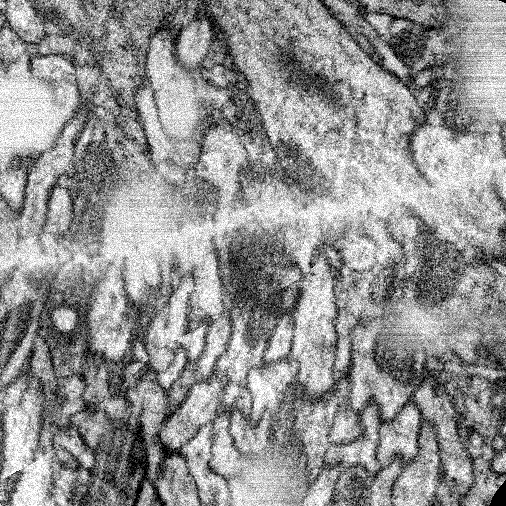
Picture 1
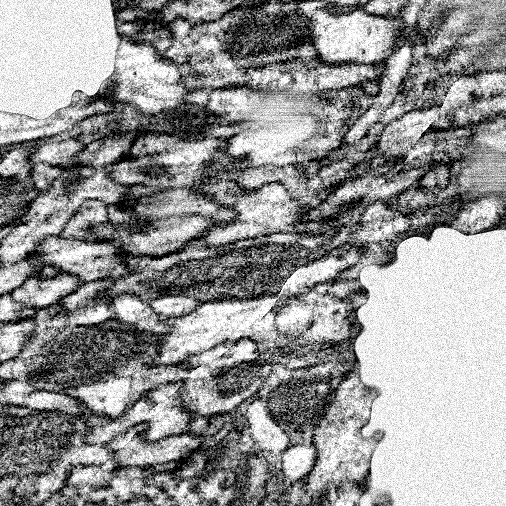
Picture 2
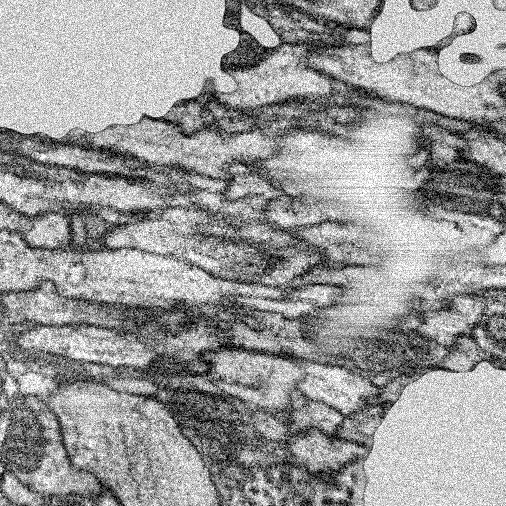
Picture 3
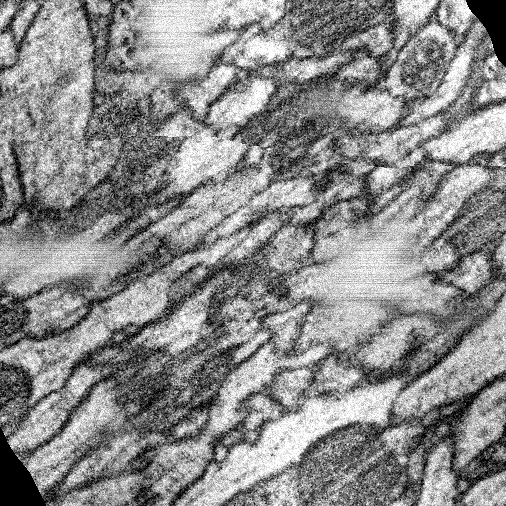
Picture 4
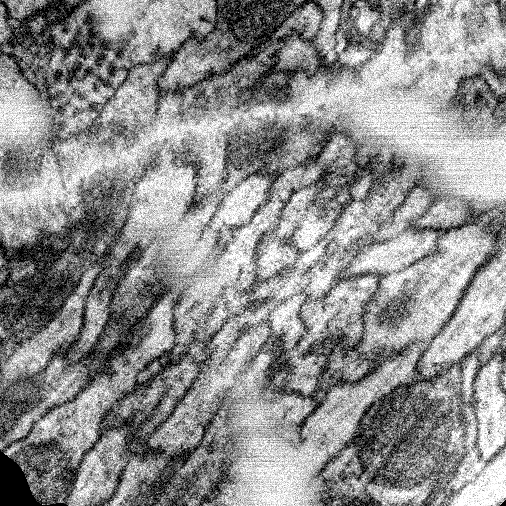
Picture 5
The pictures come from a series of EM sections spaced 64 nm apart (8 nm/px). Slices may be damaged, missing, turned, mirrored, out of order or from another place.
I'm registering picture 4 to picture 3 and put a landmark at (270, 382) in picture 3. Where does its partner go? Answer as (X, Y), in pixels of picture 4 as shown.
(192, 128)

